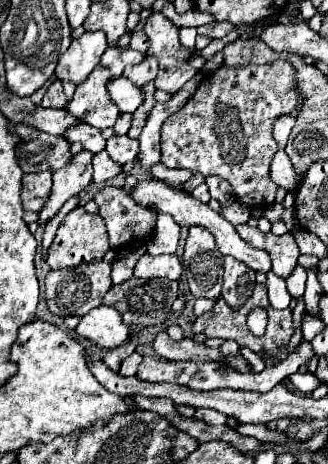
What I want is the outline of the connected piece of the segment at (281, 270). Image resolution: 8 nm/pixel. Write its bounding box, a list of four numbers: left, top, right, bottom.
[235,224,299,278]

